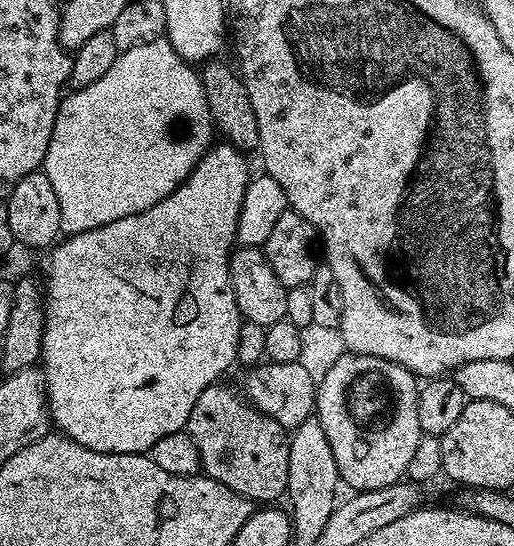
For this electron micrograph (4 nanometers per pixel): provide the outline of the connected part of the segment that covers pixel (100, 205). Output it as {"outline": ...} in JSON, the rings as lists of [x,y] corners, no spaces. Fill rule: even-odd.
{"outline":[[[163,36],[124,49],[117,56],[117,60],[113,60],[113,68],[109,68],[109,72],[105,72],[101,80],[93,80],[93,84],[80,86],[70,92],[72,94],[68,98],[66,95],[59,103],[57,120],[53,124],[53,136],[49,140],[49,148],[45,152],[41,167],[43,173],[49,176],[49,184],[53,184],[53,192],[57,192],[57,204],[61,204],[61,231],[64,235],[89,232],[93,228],[113,224],[113,220],[121,220],[145,208],[153,208],[153,204],[165,200],[165,196],[173,193],[195,171],[196,164],[213,145],[211,137],[216,137],[217,134],[211,120],[209,104],[205,100],[205,88],[199,79],[199,70],[192,63],[177,56],[173,44]]]}

